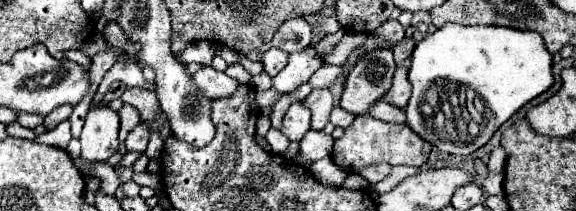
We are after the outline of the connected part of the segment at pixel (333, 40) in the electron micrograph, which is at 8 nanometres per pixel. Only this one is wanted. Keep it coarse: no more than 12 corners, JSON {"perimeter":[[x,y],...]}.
{"perimeter":[[346,31],[326,35],[318,45],[318,55],[330,53],[330,49],[342,39]]}

